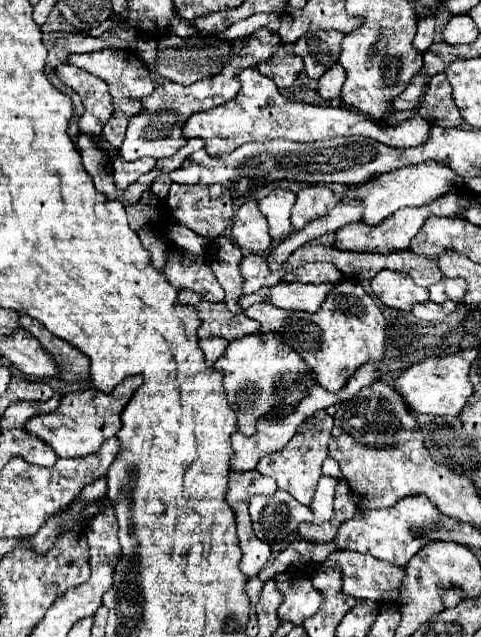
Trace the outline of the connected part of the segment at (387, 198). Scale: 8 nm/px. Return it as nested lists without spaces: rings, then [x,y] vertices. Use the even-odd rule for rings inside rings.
[[[422,162],[418,166],[408,166],[402,170],[394,170],[388,174],[382,174],[380,178],[362,184],[358,188],[348,186],[342,200],[358,200],[364,204],[364,212],[362,212],[362,222],[368,226],[378,226],[380,222],[384,222],[388,216],[392,216],[396,210],[404,208],[404,206],[424,206],[432,200],[436,200],[440,194],[448,194],[448,192],[458,192],[462,178],[454,172],[448,170],[446,166],[440,166],[438,162]]]

